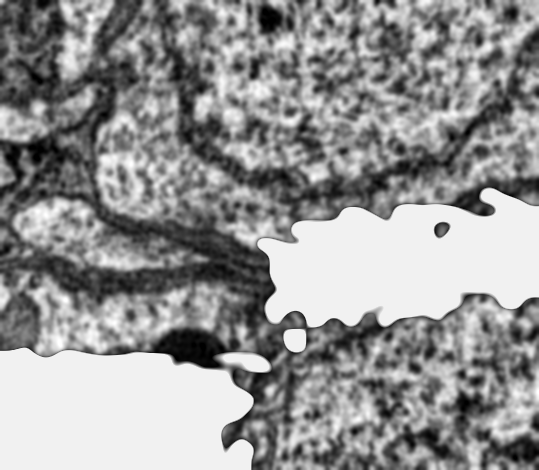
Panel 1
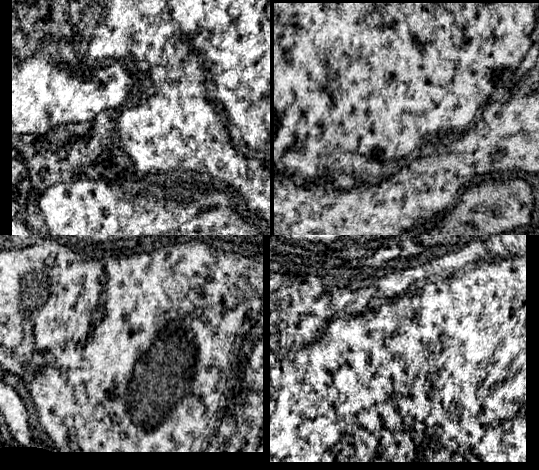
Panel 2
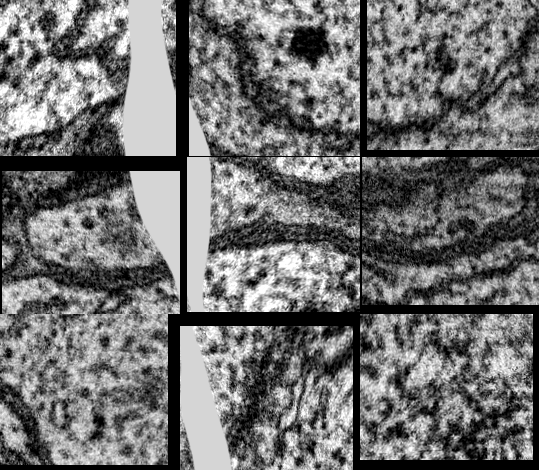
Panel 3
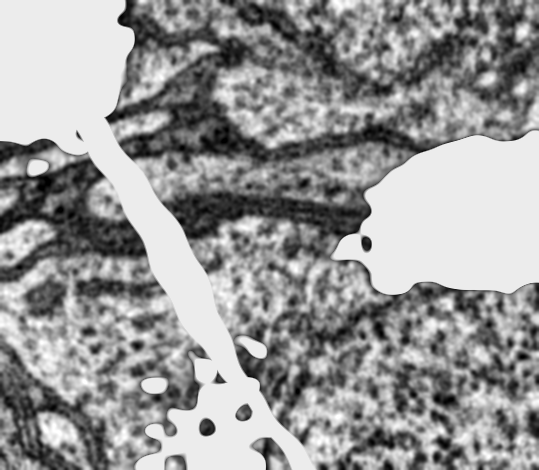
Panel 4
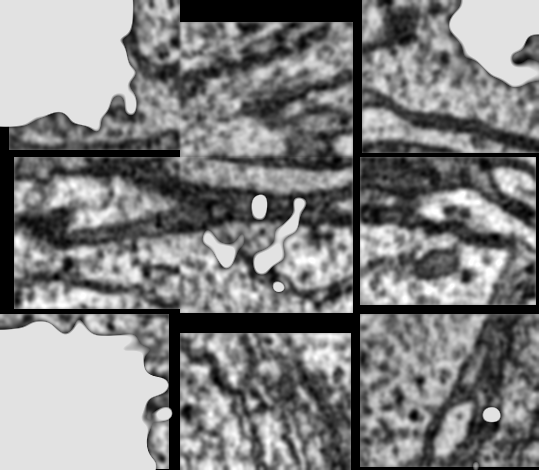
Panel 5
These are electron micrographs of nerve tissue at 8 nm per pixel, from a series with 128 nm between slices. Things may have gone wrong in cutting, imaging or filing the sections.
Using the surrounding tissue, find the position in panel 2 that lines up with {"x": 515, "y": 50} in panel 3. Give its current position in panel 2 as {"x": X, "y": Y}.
{"x": 495, "y": 67}

